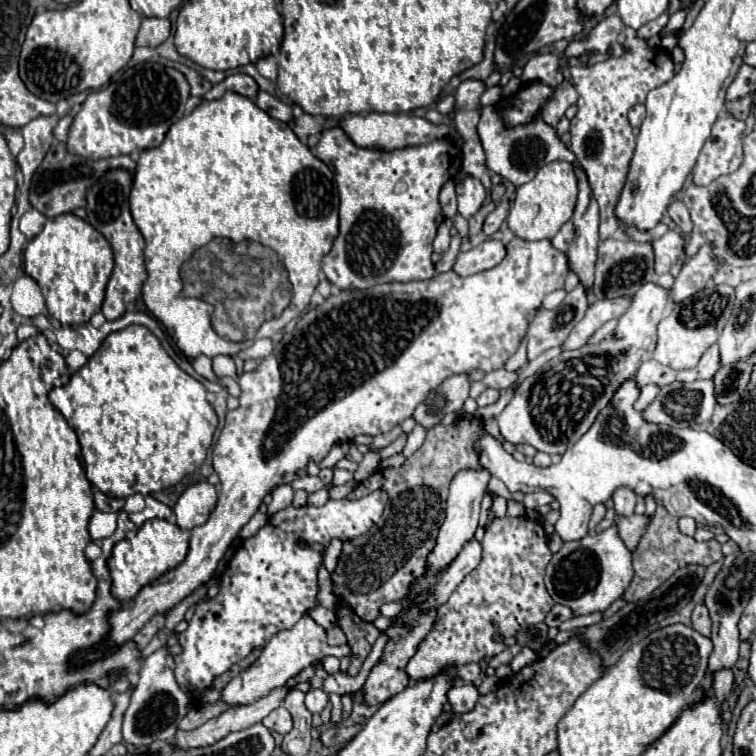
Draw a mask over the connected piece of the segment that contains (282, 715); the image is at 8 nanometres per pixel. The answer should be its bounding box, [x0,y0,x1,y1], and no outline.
[262,707,292,735]

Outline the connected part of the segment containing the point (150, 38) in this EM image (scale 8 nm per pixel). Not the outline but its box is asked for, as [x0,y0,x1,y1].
[136,19,170,47]

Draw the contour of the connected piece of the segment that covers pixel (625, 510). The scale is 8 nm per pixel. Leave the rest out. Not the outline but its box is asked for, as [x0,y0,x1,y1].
[612,489,638,515]

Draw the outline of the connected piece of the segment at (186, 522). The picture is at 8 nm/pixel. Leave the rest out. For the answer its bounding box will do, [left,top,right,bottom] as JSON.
[174,483,216,529]

